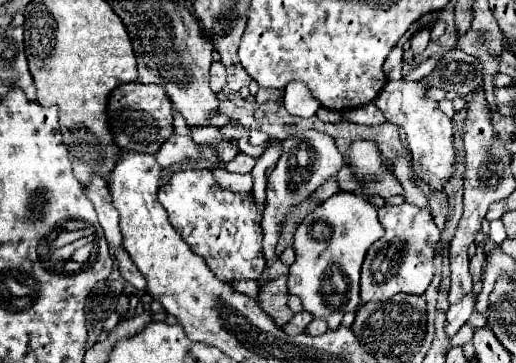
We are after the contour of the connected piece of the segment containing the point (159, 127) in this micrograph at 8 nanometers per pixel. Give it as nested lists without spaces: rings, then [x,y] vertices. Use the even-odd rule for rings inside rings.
[[[120,85],[110,97],[108,119],[112,119],[110,129],[114,133],[116,145],[126,151],[156,155],[160,145],[172,135],[172,103],[160,85]]]

